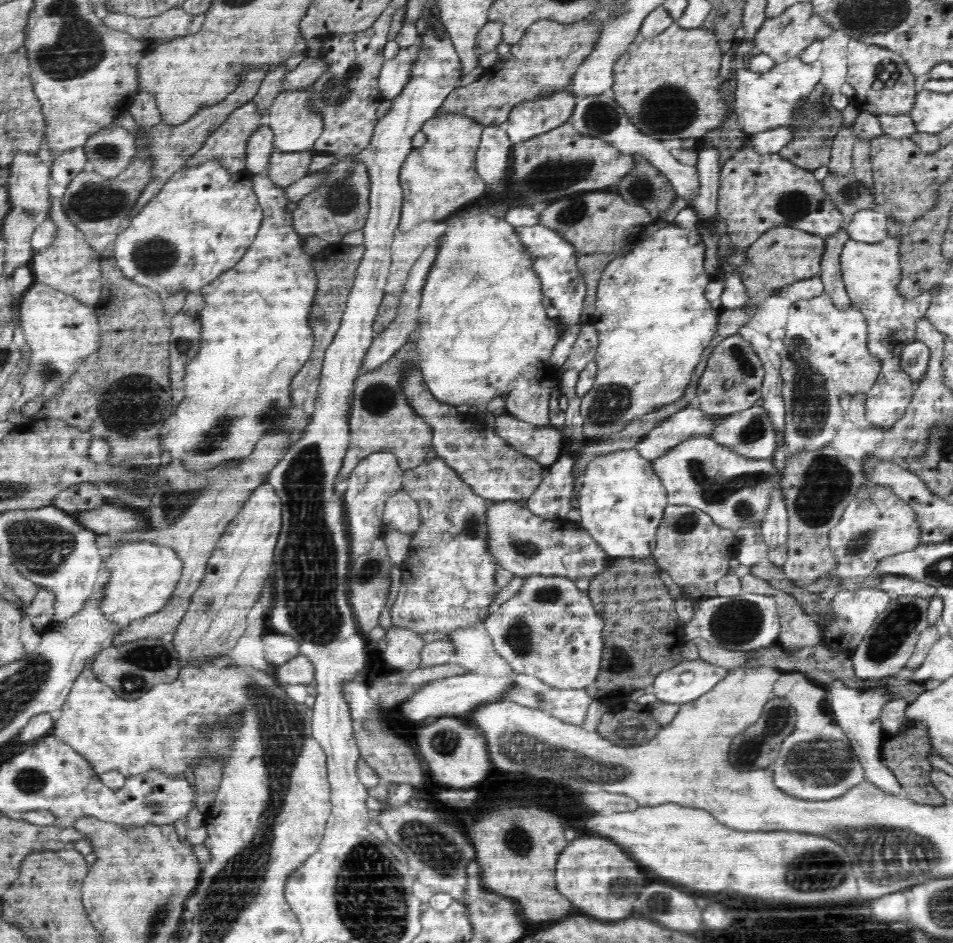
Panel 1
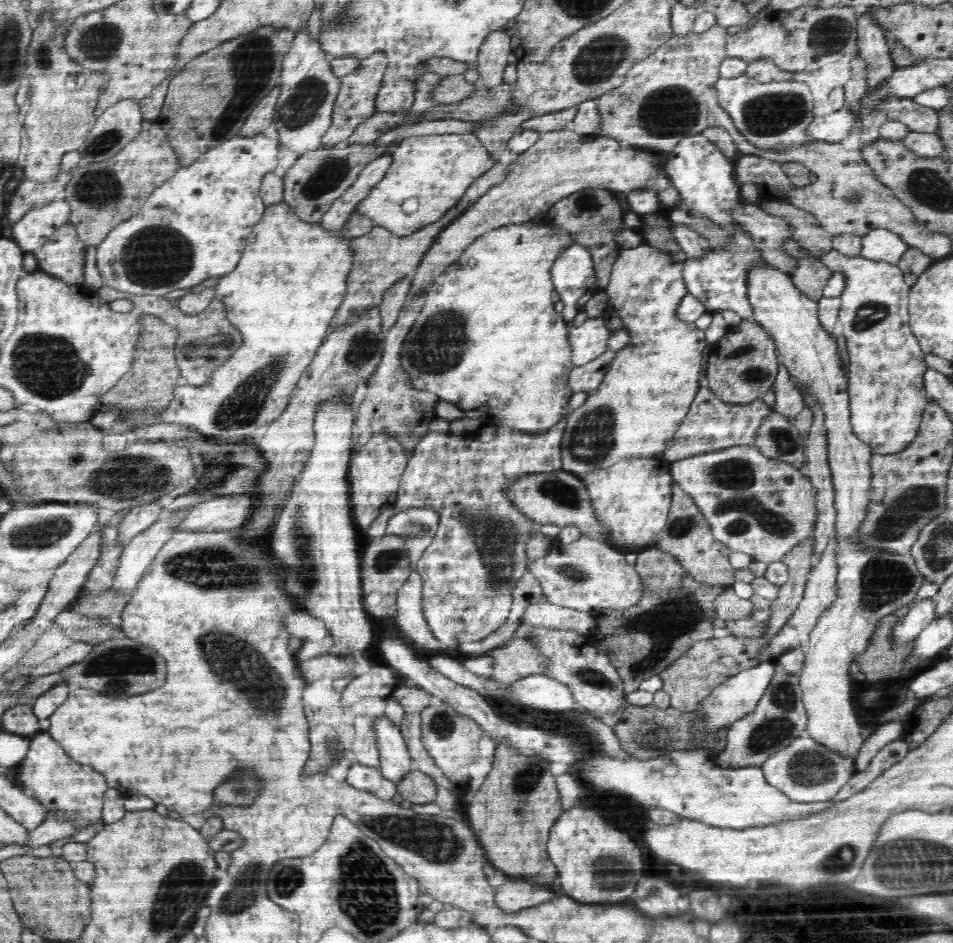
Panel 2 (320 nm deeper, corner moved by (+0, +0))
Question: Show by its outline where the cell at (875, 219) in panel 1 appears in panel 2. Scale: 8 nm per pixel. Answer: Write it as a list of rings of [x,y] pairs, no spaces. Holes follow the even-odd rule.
[[[876,228],[862,236],[861,255],[870,260],[882,260],[888,264],[898,264],[899,258],[911,246],[899,234],[884,228]]]

